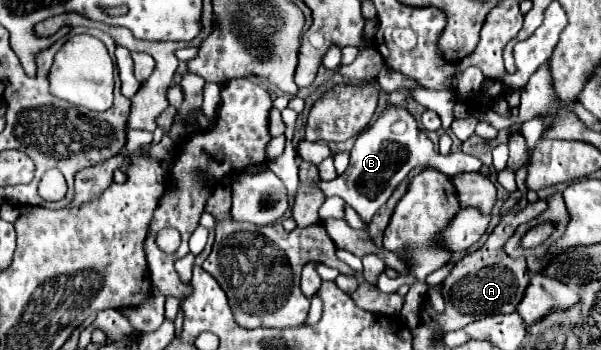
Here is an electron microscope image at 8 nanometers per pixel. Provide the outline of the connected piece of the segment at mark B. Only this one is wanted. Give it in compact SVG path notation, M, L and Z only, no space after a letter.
M388 107L374 125L366 127L354 143L354 149L350 153L350 167L346 169L344 175L336 177L334 181L320 183L320 189L324 191L326 197L338 195L346 203L350 203L360 219L370 225L374 213L388 201L396 185L410 173L412 167L416 165L430 165L436 167L438 171L446 175L458 175L458 173L472 173L482 167L480 159L466 155L466 153L450 153L450 155L440 155L432 149L432 141L418 129L418 123L414 117L400 109L400 107Z

